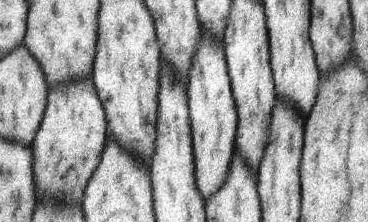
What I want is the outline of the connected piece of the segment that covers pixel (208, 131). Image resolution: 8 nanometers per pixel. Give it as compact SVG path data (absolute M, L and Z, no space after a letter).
M203 33L203 41L194 57L191 81L187 89L195 151L196 183L199 192L208 201L227 183L232 160L237 153L236 136L239 113L231 86L224 41Z

